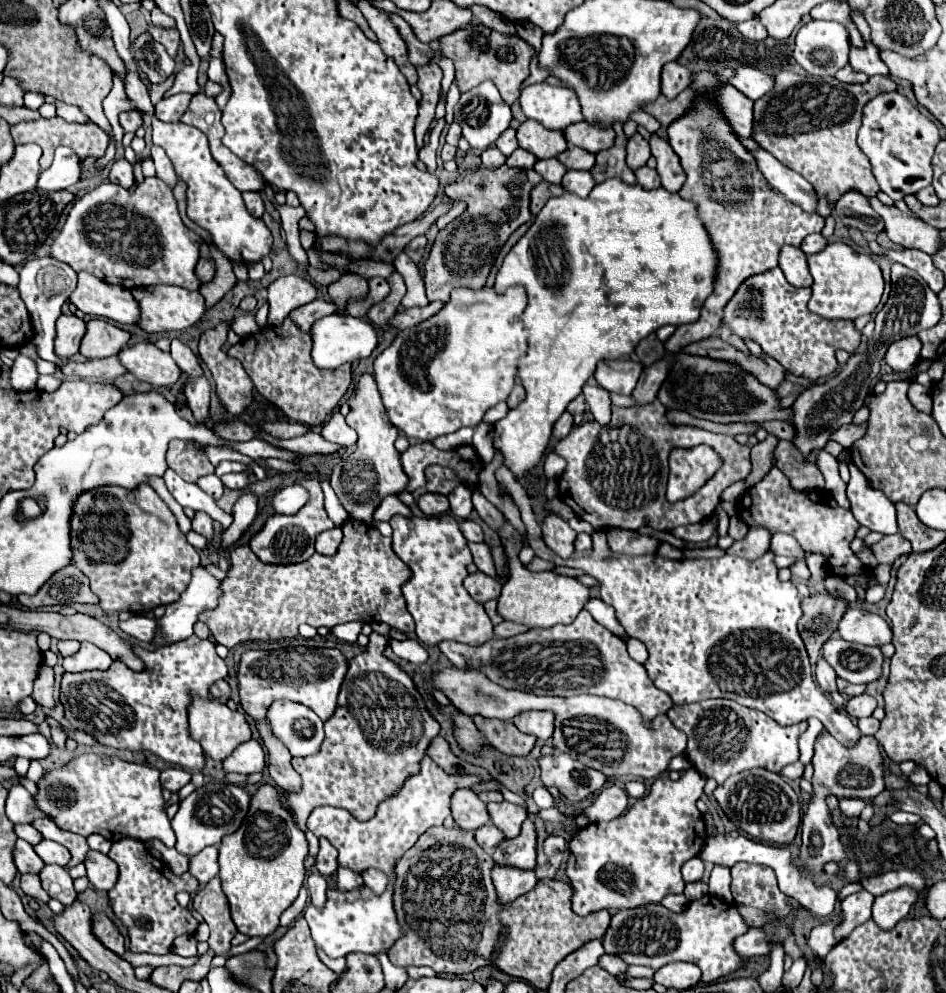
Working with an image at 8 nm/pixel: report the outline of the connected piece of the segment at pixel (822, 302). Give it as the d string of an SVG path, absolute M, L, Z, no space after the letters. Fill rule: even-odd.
M843 242L827 244L823 252L809 256L809 272L813 276L813 296L809 300L809 310L823 318L855 320L863 314L873 314L881 302L883 274L879 264L867 254L859 254Z

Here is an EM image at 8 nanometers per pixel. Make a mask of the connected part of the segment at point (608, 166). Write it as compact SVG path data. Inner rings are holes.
M617 121L613 128L615 128L617 135L615 144L609 150L603 150L603 152L597 154L597 162L591 168L591 174L593 174L595 182L603 182L607 178L621 178L627 184L635 184L637 182L635 174L633 174L631 168L627 168L627 162L625 162L627 138L623 134L623 125Z

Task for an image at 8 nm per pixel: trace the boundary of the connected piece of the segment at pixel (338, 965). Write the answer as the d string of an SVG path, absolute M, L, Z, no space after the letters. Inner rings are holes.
M317 948L317 956L319 956L319 960L327 966L327 968L331 968L335 974L343 974L343 970L345 970L345 958L337 958L337 960L333 960L333 958L329 958L323 950L319 950Z

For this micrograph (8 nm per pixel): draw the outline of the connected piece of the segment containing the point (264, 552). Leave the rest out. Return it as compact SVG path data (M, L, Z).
M315 478L303 482L303 486L309 490L311 498L309 502L293 516L285 516L285 514L277 514L277 516L271 516L267 520L267 524L263 526L261 532L257 532L249 546L251 550L255 552L255 556L259 560L265 560L265 564L295 564L295 562L303 562L307 558L313 556L315 548L315 536L325 532L325 530L331 530L335 528L335 524L331 522L331 518L327 516L325 512L325 506L323 506L323 490L319 486L319 482Z

